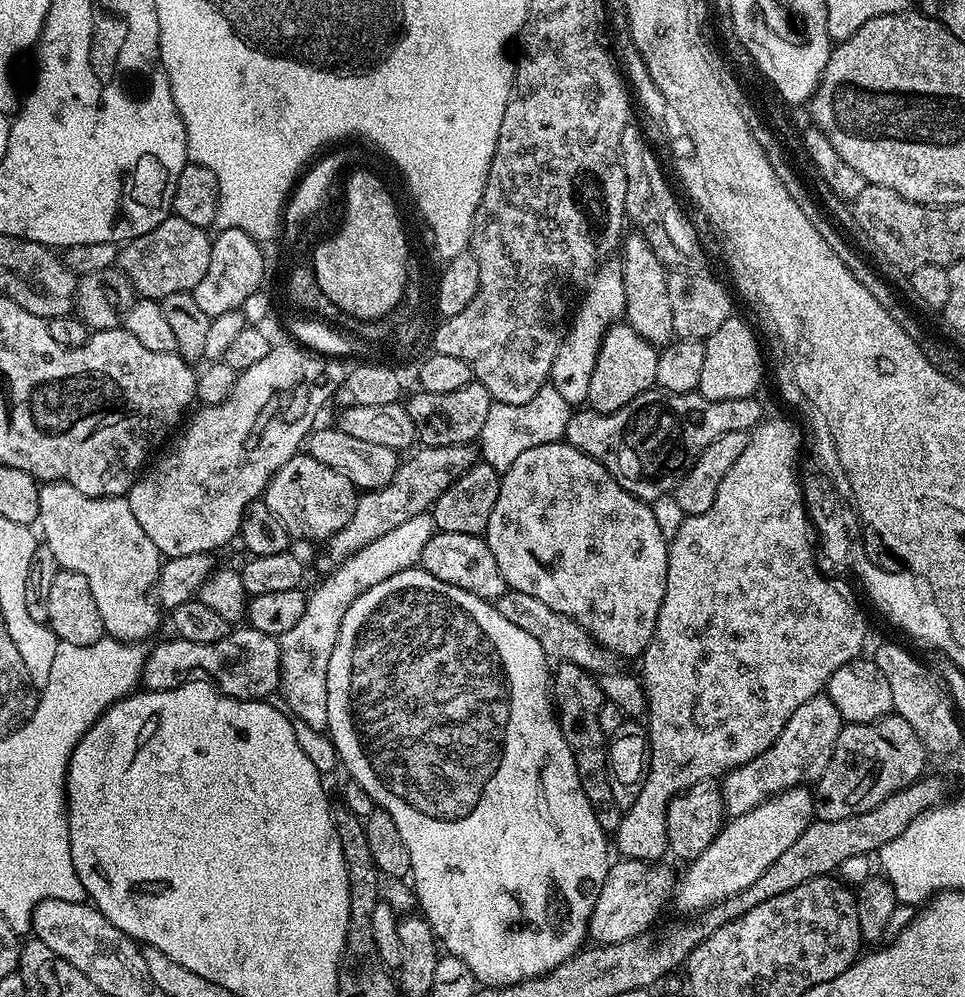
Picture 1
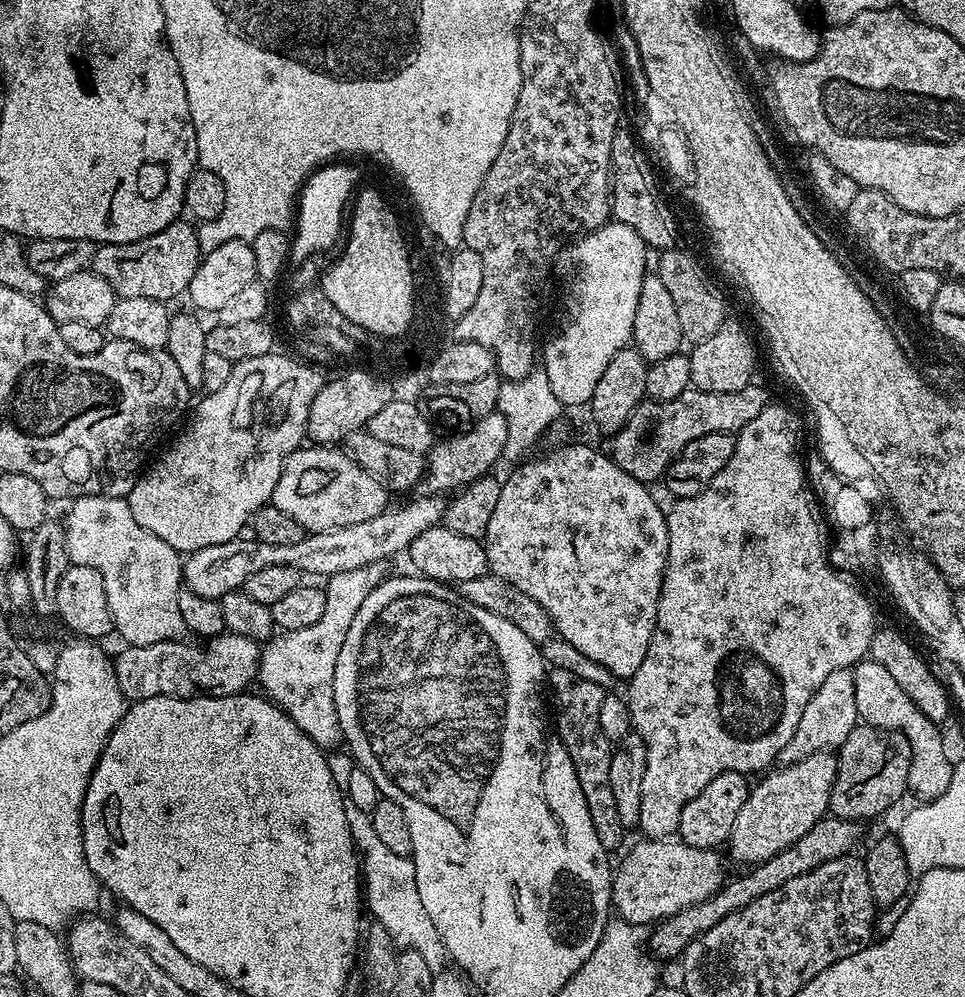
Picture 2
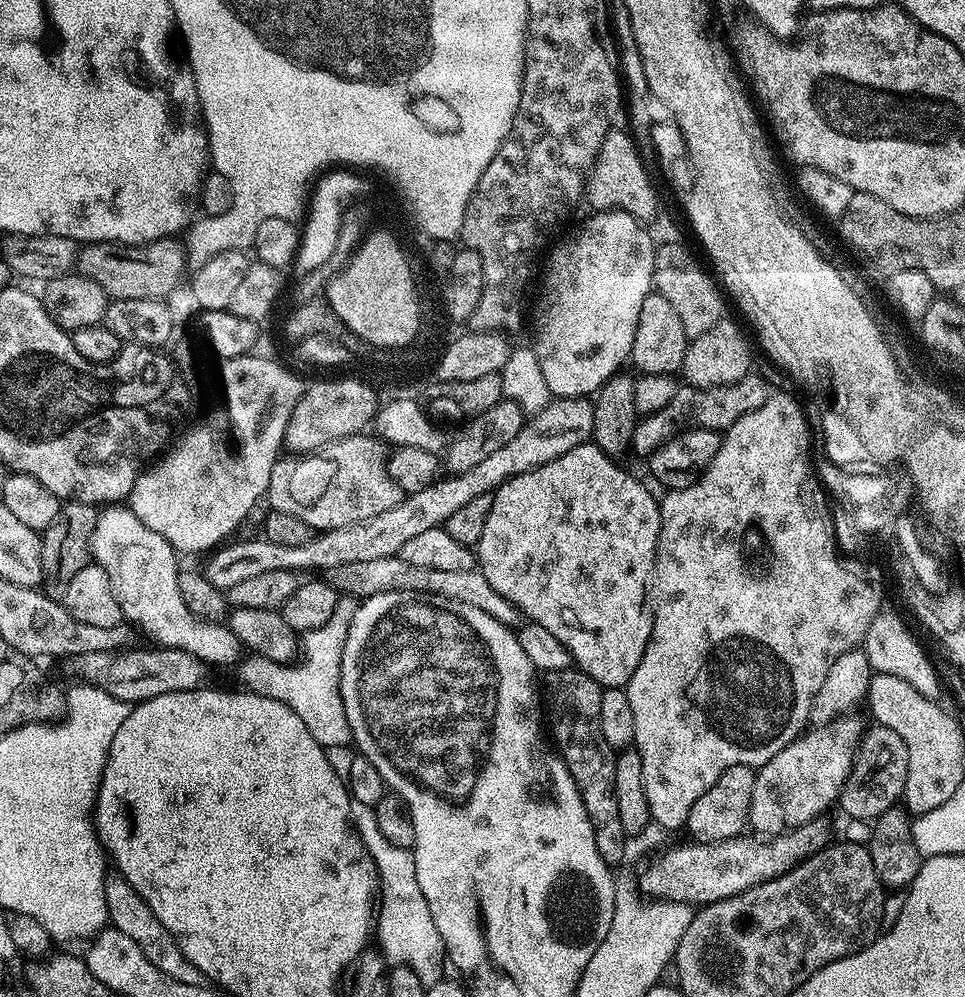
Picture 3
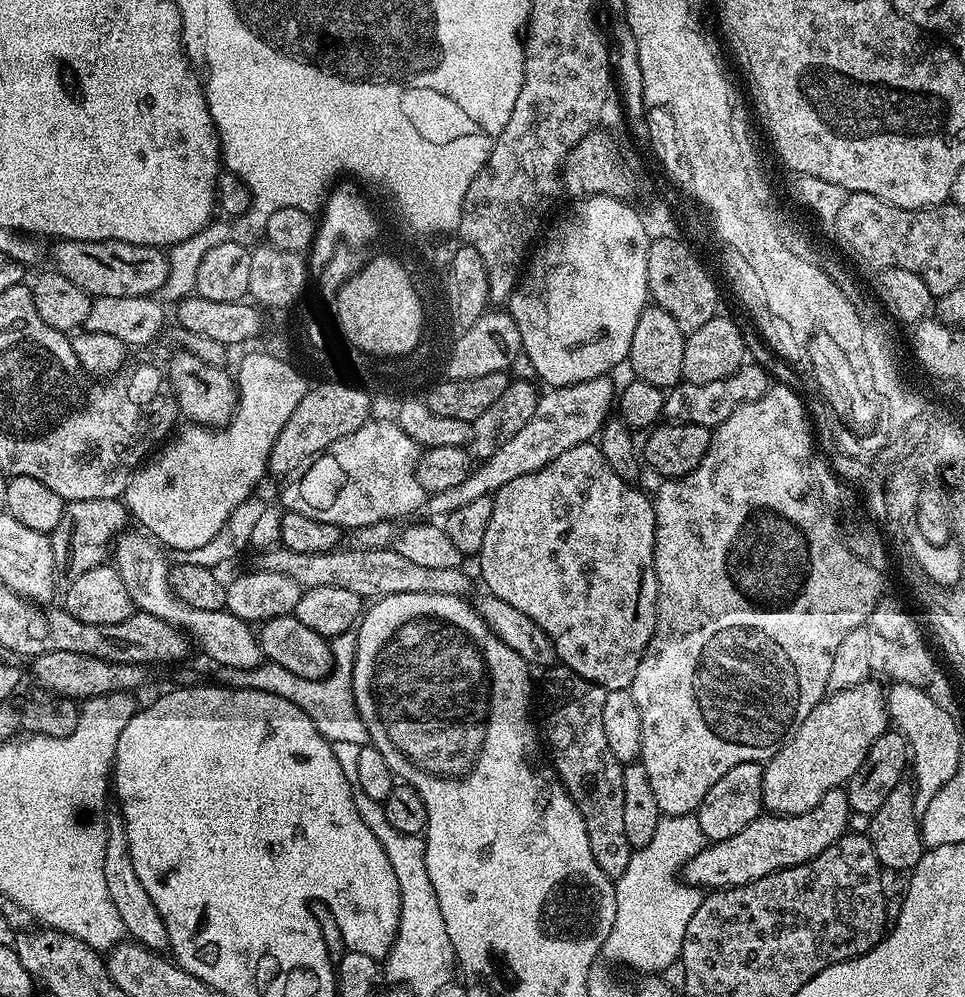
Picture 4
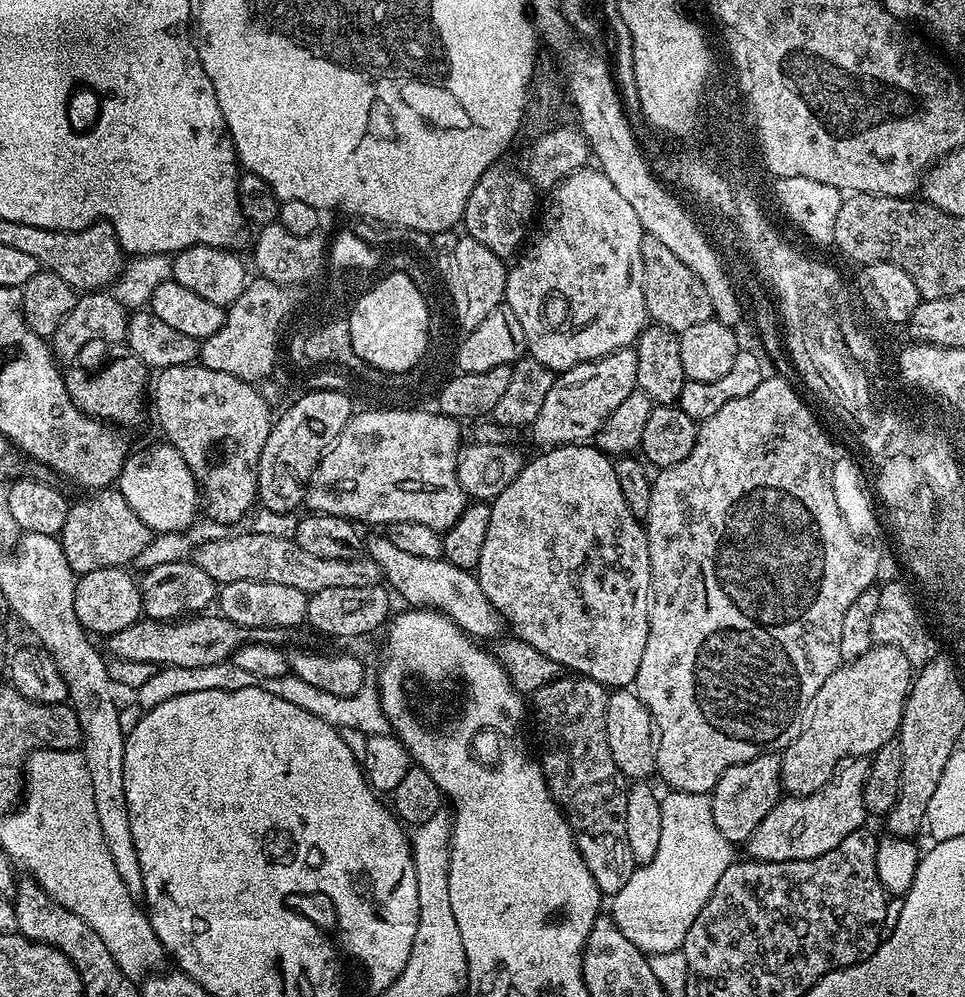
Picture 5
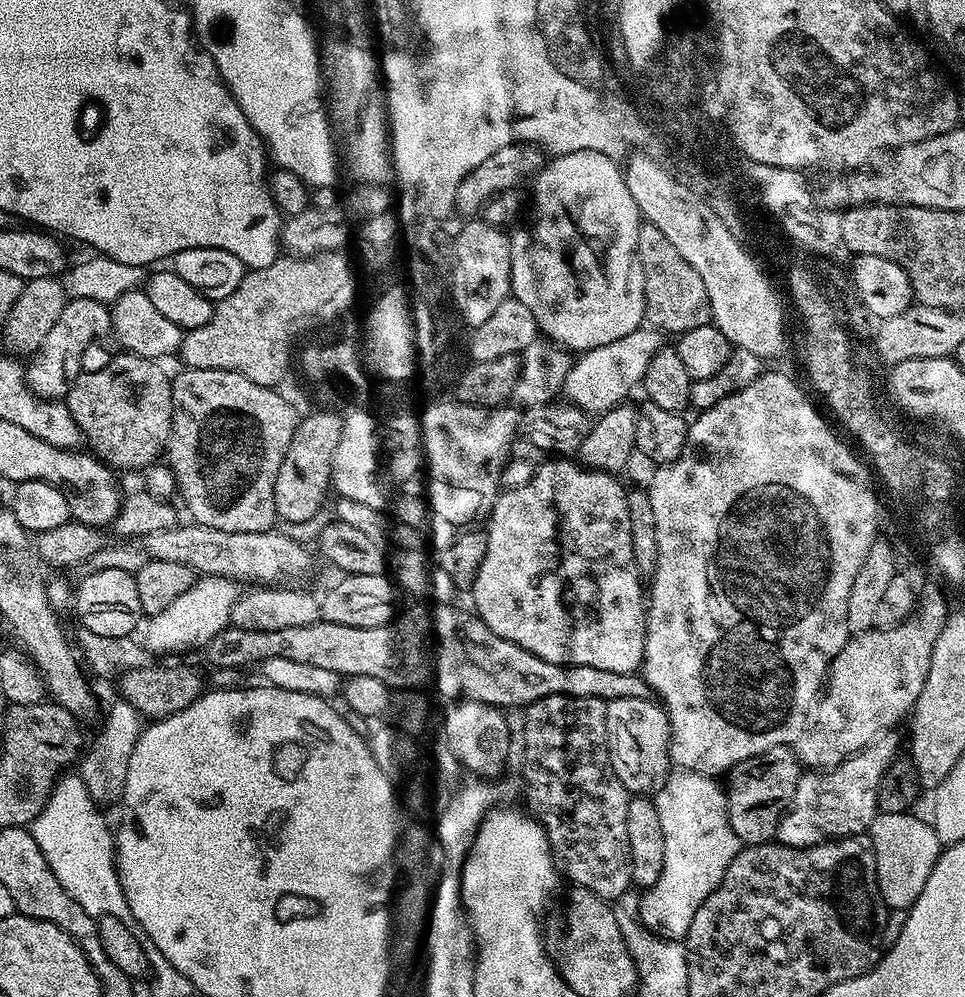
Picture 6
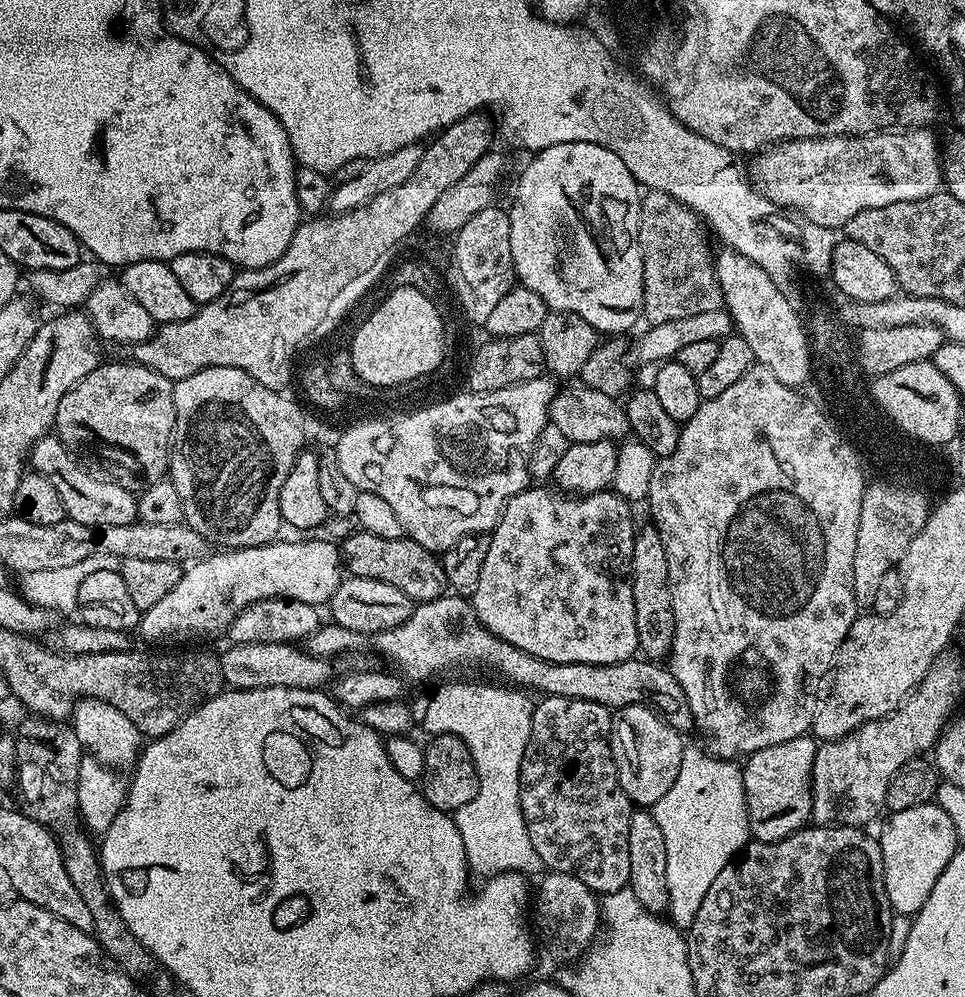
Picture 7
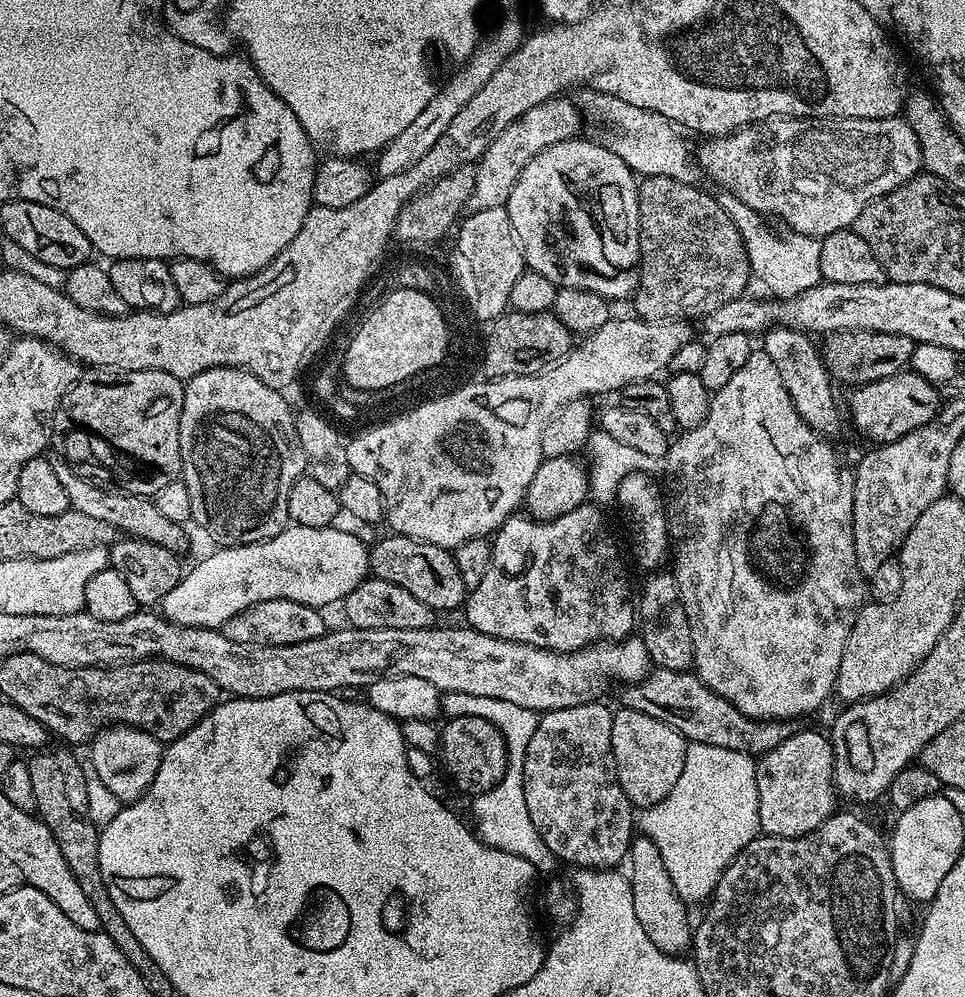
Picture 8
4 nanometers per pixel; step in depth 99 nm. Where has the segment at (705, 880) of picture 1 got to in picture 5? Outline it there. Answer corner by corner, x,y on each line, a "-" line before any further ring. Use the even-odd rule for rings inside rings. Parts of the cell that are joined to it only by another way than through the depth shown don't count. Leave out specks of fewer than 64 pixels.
876,644
866,654
856,660
841,663
840,667
822,682
822,690
812,699
811,709
806,717
804,731
798,734
795,742
783,749
780,756
782,774
780,782
785,793
794,796
808,796
821,788
827,780
836,775
845,762
853,758
868,758
886,746
900,731
904,704
912,690
914,666
894,646

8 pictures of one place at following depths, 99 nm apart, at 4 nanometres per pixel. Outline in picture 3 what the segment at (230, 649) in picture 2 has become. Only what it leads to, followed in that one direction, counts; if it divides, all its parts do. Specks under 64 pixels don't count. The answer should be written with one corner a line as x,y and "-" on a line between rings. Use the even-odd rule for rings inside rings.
128,646
114,652
91,652
79,657
78,664
84,671
83,677
89,683
106,690
129,706
135,706
150,698
158,698
162,694
192,692
195,688
205,687
207,680
204,679
207,678
210,668
197,656
177,648
147,647

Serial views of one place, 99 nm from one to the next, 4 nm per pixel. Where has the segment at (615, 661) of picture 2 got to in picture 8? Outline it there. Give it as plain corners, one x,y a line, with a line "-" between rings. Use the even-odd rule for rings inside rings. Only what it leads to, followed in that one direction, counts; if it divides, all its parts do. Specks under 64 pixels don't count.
586,502
578,510
570,510
570,514
562,514
562,518
553,520
533,520
527,514
509,516
494,533
490,570
486,570
482,582
478,582
478,586
467,593
466,603
462,608
462,612
468,615
467,627
474,629
475,632
490,634
494,638
532,644
536,648
548,648
552,652
577,652
590,644
622,640
633,635
634,625
638,620
638,608
634,603
634,588
632,592
631,586
628,585
628,572
624,569
624,560
620,557
620,548
616,545
611,530
608,529
607,518
599,511
603,512
595,503

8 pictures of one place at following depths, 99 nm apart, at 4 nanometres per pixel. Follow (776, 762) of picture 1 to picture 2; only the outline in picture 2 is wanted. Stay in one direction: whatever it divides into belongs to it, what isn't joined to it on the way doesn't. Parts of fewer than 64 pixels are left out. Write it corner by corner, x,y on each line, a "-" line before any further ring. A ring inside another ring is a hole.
839,668
830,674
830,678
826,678
826,682
822,682
822,686
818,686
814,698
806,702
806,710
802,710
802,718
798,721
798,730
794,730
794,738
790,738
790,742
786,742
780,752
779,763
796,764
815,752
839,749
857,725
854,678
849,669

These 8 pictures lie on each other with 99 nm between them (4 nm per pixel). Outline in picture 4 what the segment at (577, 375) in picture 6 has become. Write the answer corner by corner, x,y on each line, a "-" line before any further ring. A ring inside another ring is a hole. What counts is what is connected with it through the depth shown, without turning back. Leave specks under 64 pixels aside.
611,375
599,376
590,378
586,382
571,384
565,388
548,388
545,396
543,393
537,399
536,409
530,422
526,422
526,426
522,426
522,430
518,430
518,434
514,434
514,438
510,438
510,442
505,442
489,460
479,461
468,473
466,482
458,482
458,486
450,486
450,490
433,492
427,497
426,512
432,515
429,517
443,518
454,510
458,510
458,506
466,506
466,502
471,502
473,498
492,496
499,488
506,486
506,482
514,482
514,478
522,478
522,474
542,470
542,466
546,466
554,458
558,458
558,454
566,454
566,450
574,450
574,446
589,443
603,428
604,421
613,411
614,397
617,395
618,388
617,385
612,385
612,379

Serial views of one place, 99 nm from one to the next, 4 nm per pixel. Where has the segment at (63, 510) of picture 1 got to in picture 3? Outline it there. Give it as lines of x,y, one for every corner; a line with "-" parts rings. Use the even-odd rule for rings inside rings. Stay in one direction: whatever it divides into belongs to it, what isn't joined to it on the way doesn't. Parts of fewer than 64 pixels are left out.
108,506
97,515
90,541
91,559
110,578
114,598
122,610
124,620
141,628
153,645
161,648
186,650
197,656
203,664
235,665
242,656
240,639
223,623
210,624
197,620
195,614
182,602
182,590
178,590
180,572
176,568
176,549
154,534
150,526
143,524
128,506

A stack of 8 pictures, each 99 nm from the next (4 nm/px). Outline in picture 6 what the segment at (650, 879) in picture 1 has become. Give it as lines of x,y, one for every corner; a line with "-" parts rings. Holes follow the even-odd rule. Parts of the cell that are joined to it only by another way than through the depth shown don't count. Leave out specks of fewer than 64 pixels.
885,734
880,737
879,740
873,740
868,747
861,750
861,752
856,752
852,756
848,756
846,759
838,765
837,768
831,770
808,770
803,773
798,782
798,790
794,794
792,799
792,805
788,807
787,812
785,812
784,817
780,819
780,825
776,828
775,839
779,843
790,846
791,848
809,848
815,844
821,844
824,840
835,840
841,836
859,836
861,834
867,833
871,824
874,822
876,815
878,813
877,804
879,802
879,788
883,781
886,770
892,765
893,760
897,759
898,752
896,752
896,747
899,746
900,740
896,734

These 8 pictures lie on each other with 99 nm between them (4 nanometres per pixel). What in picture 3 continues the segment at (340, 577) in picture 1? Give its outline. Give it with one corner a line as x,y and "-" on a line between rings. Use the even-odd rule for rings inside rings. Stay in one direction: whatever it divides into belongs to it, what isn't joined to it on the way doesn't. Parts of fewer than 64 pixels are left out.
344,594
334,606
334,614
318,630
310,630
302,636
302,654
304,657
295,664
289,662
279,664
265,656
248,654
239,661
240,680
247,691
274,698
274,702
282,702
282,706
290,706
298,718
302,718
306,730
314,734
314,742
318,742
325,750
349,747
352,744
350,722
346,722
346,706
342,706
340,697
340,667
342,666
342,650
346,638
350,634
350,622
354,622
357,597

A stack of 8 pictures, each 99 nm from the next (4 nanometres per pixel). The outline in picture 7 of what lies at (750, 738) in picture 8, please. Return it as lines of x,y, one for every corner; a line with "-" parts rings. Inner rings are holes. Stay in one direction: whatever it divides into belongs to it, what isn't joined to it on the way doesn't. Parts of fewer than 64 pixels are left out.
445,594
417,603
410,618
406,618
402,626
375,633
374,640
382,655
397,660
395,671
408,682
432,680
435,676
448,678
451,677
448,676
451,672
458,671
463,664
485,664
490,671
501,672
502,675
517,680
512,682
533,693
582,698
586,702
598,702
610,710
641,704
651,712
663,716
664,721
681,734
688,734
688,731
693,731
694,728
690,702
686,702
682,686
678,686
672,672
663,663
647,658
633,658
613,664
559,664
539,660
510,646
510,642
502,642
502,638
486,630
486,626
482,626
478,614
472,608
471,599
455,594

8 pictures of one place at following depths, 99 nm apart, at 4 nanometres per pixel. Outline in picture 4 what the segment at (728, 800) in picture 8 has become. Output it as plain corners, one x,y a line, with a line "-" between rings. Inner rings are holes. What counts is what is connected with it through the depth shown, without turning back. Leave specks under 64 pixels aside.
661,815
658,830
654,830
654,838
650,838
644,848
635,849
630,858
630,866
626,866
626,874
615,877
616,913
614,926
604,943
605,957
609,956
628,968
637,968
640,974
660,974
666,966
679,961
682,942
686,938
686,926
690,926
690,918
694,918
694,913
698,910
702,892
691,884
681,882
678,877
690,862
690,858
697,856
705,846
702,826
698,826
695,815

